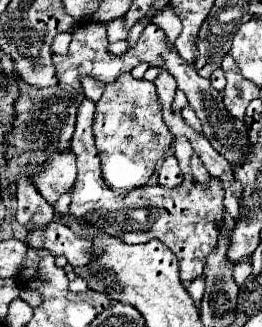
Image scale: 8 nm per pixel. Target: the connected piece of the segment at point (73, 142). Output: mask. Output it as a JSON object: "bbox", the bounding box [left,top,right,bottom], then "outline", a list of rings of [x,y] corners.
{"bbox":[70,99,226,281],"outline":[[[84,99],[78,107],[76,129],[70,139],[70,149],[76,153],[78,163],[78,179],[74,183],[70,215],[78,219],[88,219],[96,223],[104,233],[122,237],[122,241],[126,243],[146,243],[150,239],[160,239],[178,257],[182,281],[192,281],[200,277],[206,265],[206,257],[218,243],[218,229],[226,211],[222,209],[222,187],[212,177],[206,185],[194,183],[188,191],[182,185],[174,189],[162,189],[160,185],[154,185],[138,187],[126,195],[116,195],[102,181],[98,151],[92,137],[92,115],[94,103],[90,99]]]}

